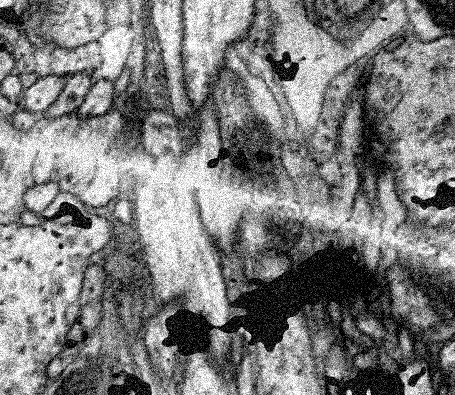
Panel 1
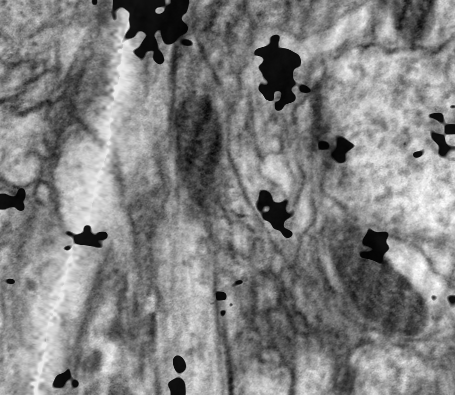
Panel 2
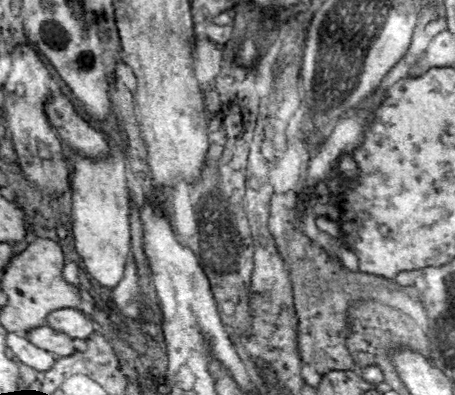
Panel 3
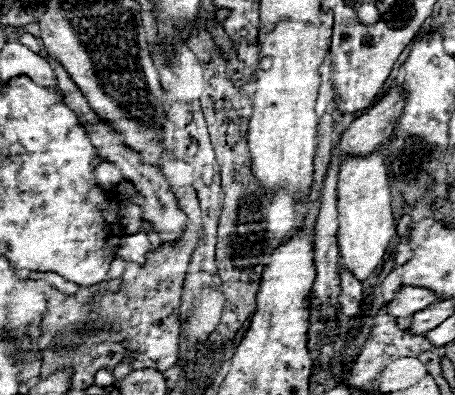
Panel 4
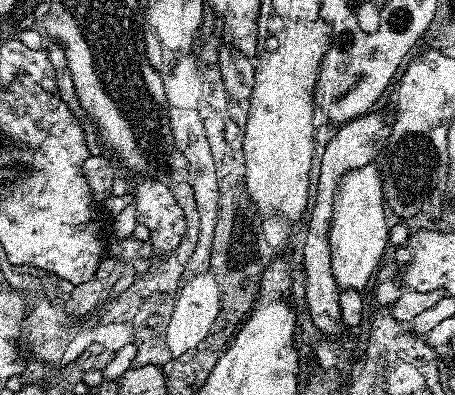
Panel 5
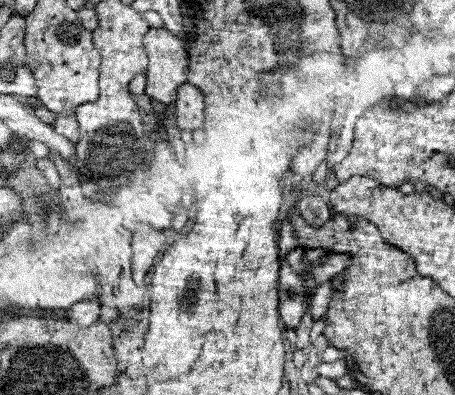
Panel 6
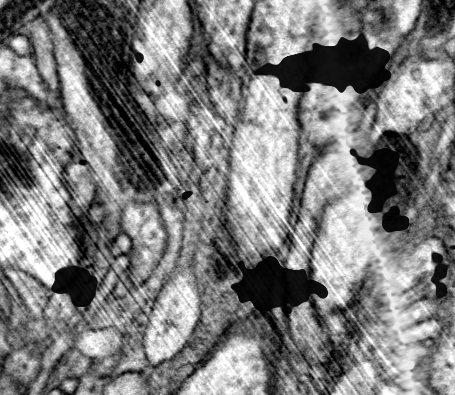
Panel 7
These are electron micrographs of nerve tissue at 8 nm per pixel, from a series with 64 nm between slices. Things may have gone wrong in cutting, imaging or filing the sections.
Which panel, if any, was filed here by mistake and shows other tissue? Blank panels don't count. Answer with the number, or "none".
6

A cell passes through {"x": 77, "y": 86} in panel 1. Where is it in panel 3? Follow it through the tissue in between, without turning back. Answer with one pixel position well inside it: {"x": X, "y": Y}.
{"x": 60, "y": 344}

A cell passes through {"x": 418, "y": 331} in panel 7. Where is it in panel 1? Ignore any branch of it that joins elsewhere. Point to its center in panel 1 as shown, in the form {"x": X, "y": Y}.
{"x": 43, "y": 91}

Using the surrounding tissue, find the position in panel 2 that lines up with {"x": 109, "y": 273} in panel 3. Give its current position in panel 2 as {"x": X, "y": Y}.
{"x": 77, "y": 135}

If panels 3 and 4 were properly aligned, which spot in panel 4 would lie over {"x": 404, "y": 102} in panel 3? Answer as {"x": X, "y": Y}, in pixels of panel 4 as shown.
{"x": 52, "y": 106}

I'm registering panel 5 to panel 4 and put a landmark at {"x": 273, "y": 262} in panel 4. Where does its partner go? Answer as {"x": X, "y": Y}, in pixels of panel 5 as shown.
{"x": 266, "y": 263}

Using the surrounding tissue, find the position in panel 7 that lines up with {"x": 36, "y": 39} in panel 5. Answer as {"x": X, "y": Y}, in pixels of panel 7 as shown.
{"x": 24, "y": 43}

